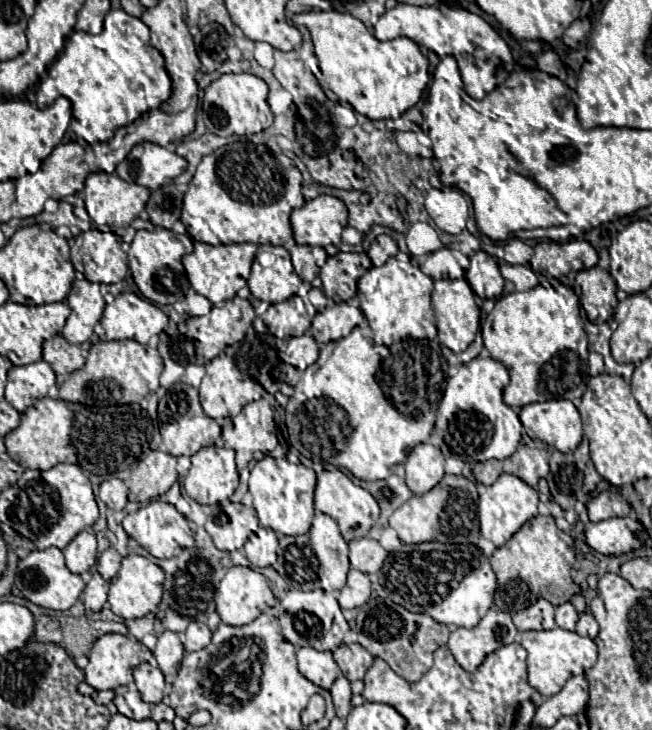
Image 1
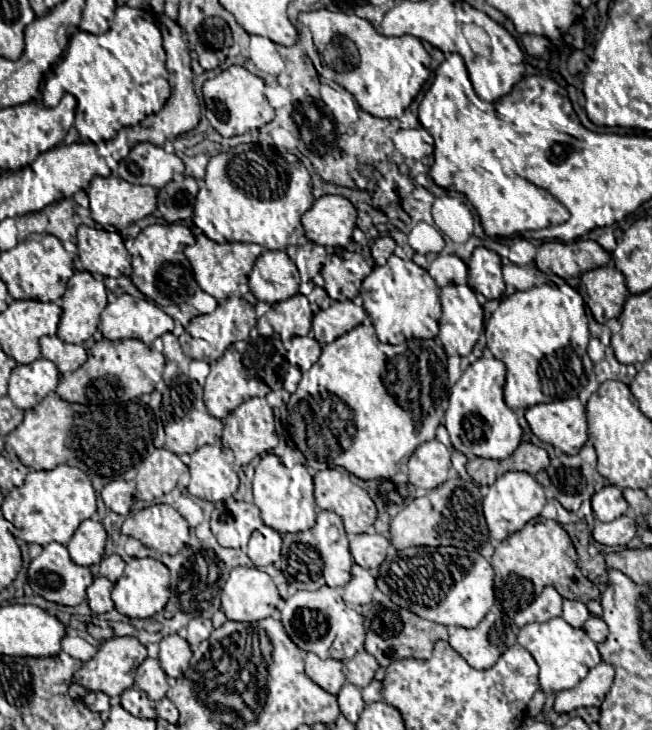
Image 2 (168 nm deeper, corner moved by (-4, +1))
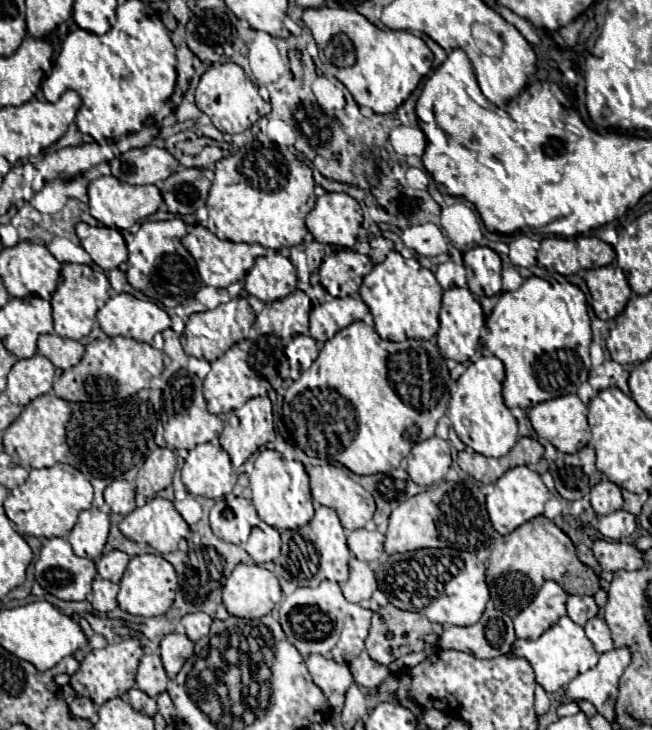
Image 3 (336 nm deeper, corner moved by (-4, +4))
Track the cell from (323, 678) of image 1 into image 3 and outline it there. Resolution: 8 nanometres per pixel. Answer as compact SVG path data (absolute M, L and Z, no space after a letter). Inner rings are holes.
M320 654L308 656L306 666L308 666L308 672L310 672L314 684L322 690L322 694L326 696L332 710L340 712L344 706L344 694L354 684L350 668L346 664L328 660Z

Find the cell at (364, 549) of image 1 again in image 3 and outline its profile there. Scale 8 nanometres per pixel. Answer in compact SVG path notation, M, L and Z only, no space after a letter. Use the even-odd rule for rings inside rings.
M346 530L344 534L348 538L348 548L358 560L376 560L384 552L384 536L380 532L370 532L370 530Z

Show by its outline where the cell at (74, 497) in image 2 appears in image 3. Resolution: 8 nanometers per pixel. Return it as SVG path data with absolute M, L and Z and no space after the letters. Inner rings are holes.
M54 464L50 468L40 468L40 470L30 470L28 480L10 490L4 508L6 516L18 526L18 532L22 536L66 536L82 510L88 510L92 506L92 484L86 480L82 472L72 468L70 464Z

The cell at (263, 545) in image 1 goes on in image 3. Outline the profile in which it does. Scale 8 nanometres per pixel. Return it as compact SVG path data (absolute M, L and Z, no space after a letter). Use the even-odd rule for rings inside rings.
M260 522L256 528L252 528L252 534L244 548L256 564L272 562L280 556L280 534L276 528Z

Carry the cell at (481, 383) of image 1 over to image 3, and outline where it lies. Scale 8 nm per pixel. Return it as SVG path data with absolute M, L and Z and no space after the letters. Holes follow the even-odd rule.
M482 356L458 378L458 388L448 404L448 418L458 438L474 452L492 458L506 456L518 440L518 424L502 400L500 378L504 378L504 364L496 356Z

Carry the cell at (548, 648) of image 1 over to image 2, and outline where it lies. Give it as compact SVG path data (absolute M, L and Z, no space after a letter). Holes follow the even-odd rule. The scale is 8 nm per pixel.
M554 617L546 623L530 623L520 629L518 643L534 657L540 667L540 687L544 693L558 693L572 689L586 677L586 673L600 663L596 643L582 631L568 625L562 617Z

